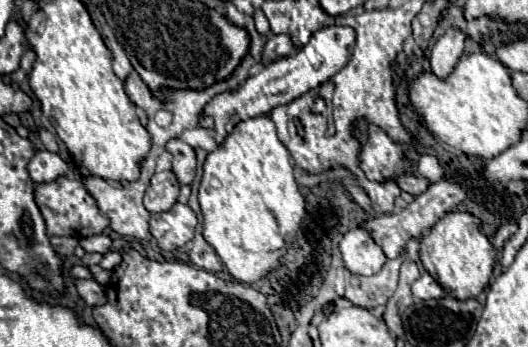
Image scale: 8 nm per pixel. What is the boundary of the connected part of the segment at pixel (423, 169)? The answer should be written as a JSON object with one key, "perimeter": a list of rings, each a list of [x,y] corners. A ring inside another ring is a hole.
{"perimeter":[[[421,156],[417,162],[417,172],[419,176],[429,178],[431,182],[437,182],[443,178],[443,168],[435,156]]]}

